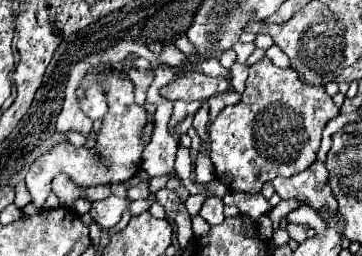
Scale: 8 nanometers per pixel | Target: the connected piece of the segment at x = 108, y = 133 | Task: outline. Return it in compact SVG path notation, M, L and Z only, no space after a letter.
M110 69L110 71L100 73L98 79L100 79L100 85L104 87L110 109L96 135L96 145L92 149L86 149L86 147L74 147L72 143L64 141L64 143L58 143L56 147L52 147L48 153L40 155L32 163L32 167L26 175L26 187L30 189L32 205L38 209L42 209L42 205L50 193L50 183L58 173L64 173L70 179L74 179L74 183L80 189L88 189L88 187L96 187L96 185L112 185L112 183L128 181L134 175L138 175L138 171L142 169L144 143L142 143L140 131L144 131L144 127L148 123L148 111L144 107L136 105L134 83L122 71Z

